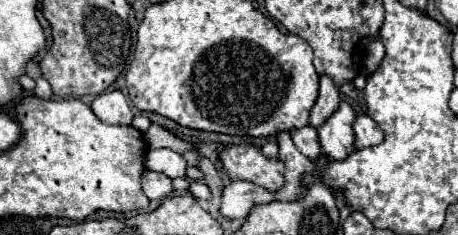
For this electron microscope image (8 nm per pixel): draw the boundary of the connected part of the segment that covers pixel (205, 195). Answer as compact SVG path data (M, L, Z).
M192 182L189 187L190 192L201 200L210 200L211 192L206 184L203 182Z

